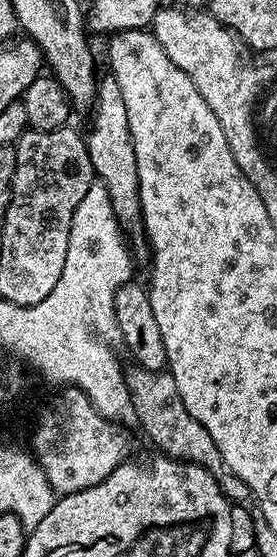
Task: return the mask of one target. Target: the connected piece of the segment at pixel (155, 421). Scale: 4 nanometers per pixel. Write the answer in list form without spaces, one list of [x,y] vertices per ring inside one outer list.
[[[134,364],[125,369],[125,382],[131,399],[133,417],[141,424],[143,432],[149,436],[149,441],[154,445],[154,450],[160,451],[164,456],[172,457],[175,461],[184,461],[191,465],[198,465],[207,470],[213,476],[215,483],[232,501],[234,506],[245,507],[253,501],[253,492],[227,467],[223,455],[219,455],[219,447],[215,447],[215,439],[203,423],[199,423],[183,407],[183,399],[179,399],[179,387],[175,387],[175,379],[165,369],[144,369],[142,365]]]

